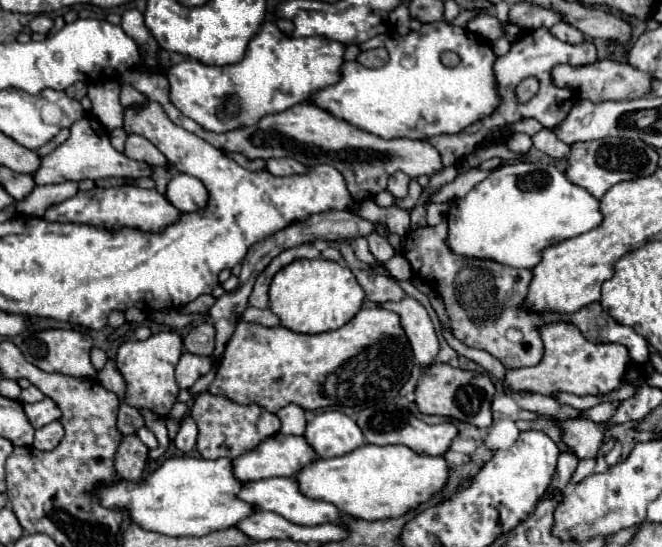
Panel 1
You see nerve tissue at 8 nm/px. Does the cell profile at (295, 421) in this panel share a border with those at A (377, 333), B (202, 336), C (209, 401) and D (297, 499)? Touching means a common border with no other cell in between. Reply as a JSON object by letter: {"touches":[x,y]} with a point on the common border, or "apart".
{"A":{"touches":[295,403]},"B":"apart","C":{"touches":[280,421]},"D":"apart"}

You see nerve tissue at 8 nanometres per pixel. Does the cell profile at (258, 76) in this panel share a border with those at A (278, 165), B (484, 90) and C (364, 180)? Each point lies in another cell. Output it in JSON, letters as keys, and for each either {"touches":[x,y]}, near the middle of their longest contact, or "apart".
{"A":"apart","B":{"touches":[330,85]},"C":{"touches":[223,132]}}

